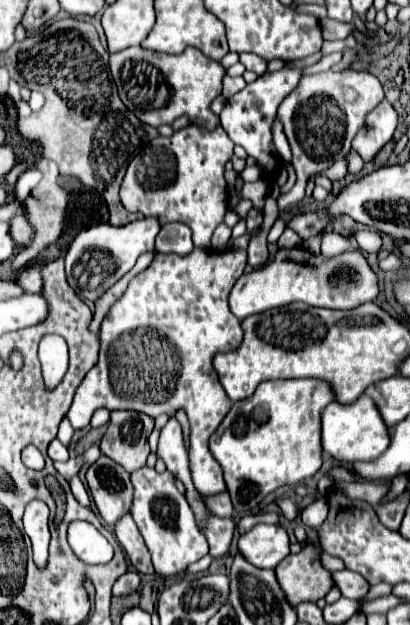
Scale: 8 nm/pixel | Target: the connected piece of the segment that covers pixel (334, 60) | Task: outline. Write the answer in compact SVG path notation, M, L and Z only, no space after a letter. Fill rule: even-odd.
M333 52L324 56L318 63L306 67L302 70L302 76L319 73L329 70L333 65L337 64L343 57L343 52Z

